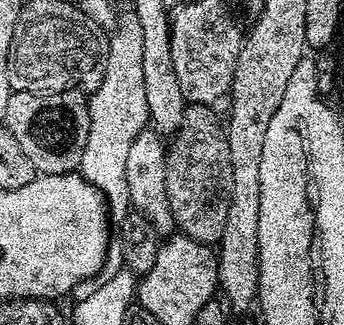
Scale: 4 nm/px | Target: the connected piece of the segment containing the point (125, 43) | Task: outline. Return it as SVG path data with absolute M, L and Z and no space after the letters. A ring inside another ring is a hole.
M135 21L123 23L111 32L102 85L91 92L88 100L90 137L86 137L86 149L82 149L82 161L78 168L86 182L104 194L111 222L116 225L130 210L126 189L126 156L134 137L138 137L138 133L146 127L142 85L142 29Z

